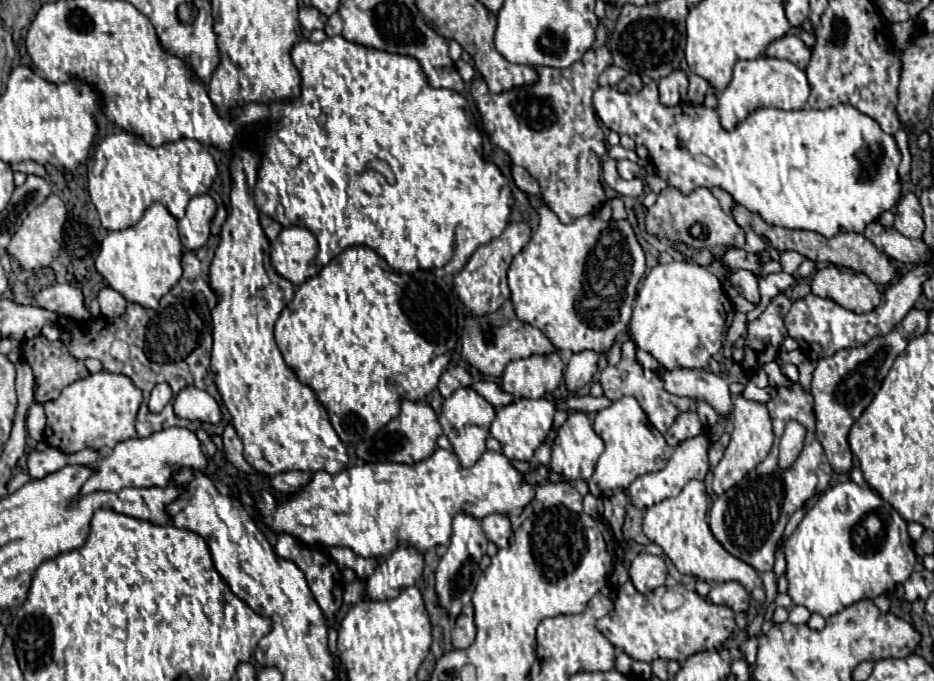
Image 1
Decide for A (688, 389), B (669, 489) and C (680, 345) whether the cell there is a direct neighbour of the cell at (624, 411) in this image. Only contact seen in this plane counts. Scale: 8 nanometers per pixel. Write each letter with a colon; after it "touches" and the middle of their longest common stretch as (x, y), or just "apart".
A: apart
B: touches (647, 473)
C: apart

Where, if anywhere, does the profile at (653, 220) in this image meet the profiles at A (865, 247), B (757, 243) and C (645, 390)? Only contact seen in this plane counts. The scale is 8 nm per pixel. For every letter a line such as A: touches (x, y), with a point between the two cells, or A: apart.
A: touches (737, 223)
B: touches (744, 238)
C: apart

